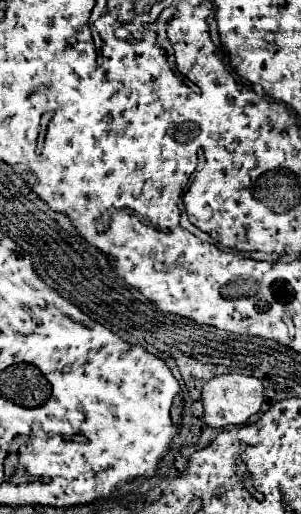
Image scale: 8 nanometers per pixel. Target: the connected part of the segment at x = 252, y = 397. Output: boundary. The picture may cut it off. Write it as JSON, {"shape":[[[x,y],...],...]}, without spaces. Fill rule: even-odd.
{"shape":[[[239,373],[219,375],[209,379],[201,391],[203,399],[203,421],[213,429],[224,429],[229,426],[243,425],[251,415],[259,413],[263,403],[263,385],[257,377],[247,377]]]}

